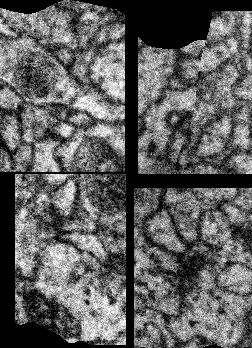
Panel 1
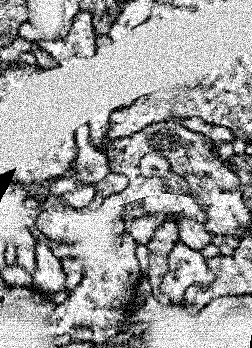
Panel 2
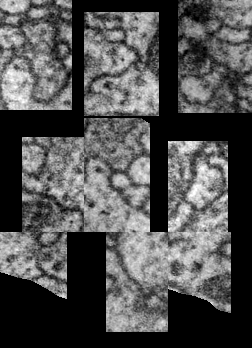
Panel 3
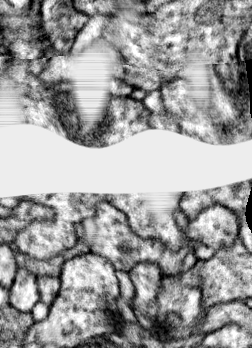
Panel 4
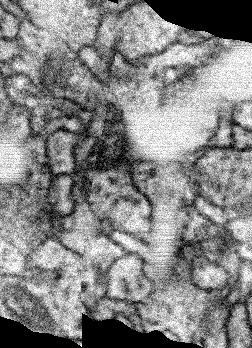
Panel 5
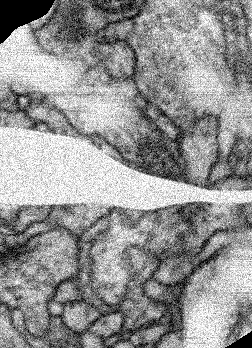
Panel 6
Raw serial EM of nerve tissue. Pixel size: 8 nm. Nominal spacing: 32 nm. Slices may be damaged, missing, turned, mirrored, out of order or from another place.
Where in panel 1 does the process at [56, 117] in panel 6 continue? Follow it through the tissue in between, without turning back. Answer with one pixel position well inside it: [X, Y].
[189, 193]

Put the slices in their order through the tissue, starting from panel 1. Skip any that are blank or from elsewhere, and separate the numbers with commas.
1, 5, 3, 4, 6, 2

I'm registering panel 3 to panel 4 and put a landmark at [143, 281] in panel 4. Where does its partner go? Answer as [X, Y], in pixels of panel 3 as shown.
[242, 54]

